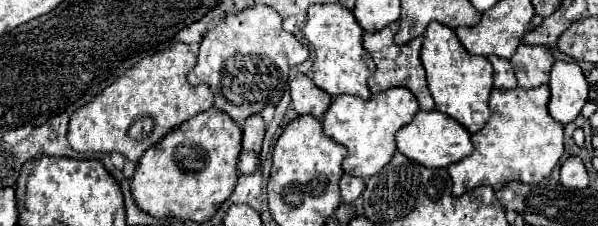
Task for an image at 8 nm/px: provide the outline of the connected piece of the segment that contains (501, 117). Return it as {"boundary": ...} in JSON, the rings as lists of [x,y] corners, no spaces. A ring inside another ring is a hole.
{"boundary":[[[542,85],[536,89],[494,89],[490,95],[490,119],[488,123],[472,135],[474,151],[472,155],[452,163],[448,173],[452,177],[454,195],[464,195],[466,189],[490,185],[496,191],[510,181],[518,183],[540,183],[552,173],[556,163],[564,153],[564,127],[554,121],[548,113],[550,87]]]}

